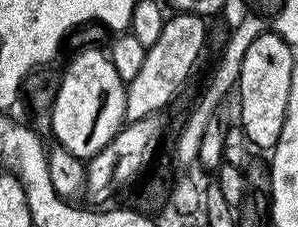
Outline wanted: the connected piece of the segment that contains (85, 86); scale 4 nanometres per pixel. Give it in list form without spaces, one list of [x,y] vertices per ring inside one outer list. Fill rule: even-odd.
[[[99,50],[81,51],[59,79],[57,100],[53,100],[49,119],[54,141],[78,158],[90,160],[97,156],[125,125],[127,92],[128,87],[117,76],[117,68],[113,68],[104,51],[103,54]]]

